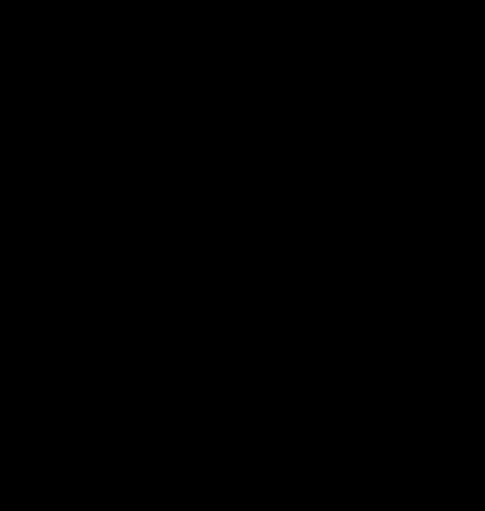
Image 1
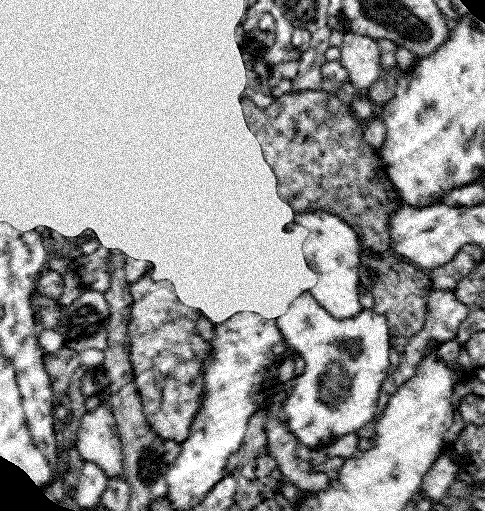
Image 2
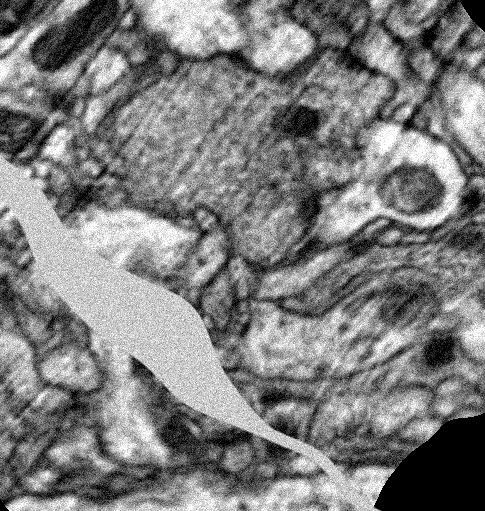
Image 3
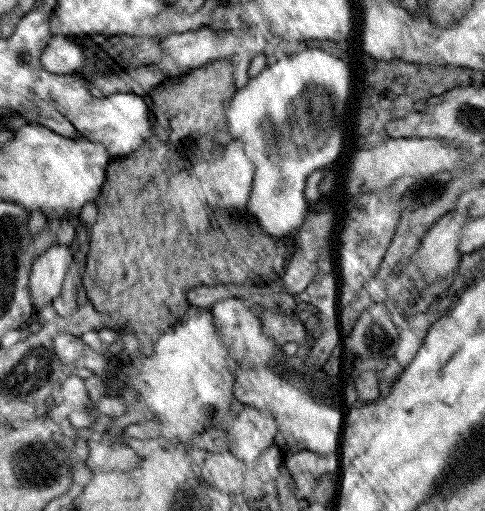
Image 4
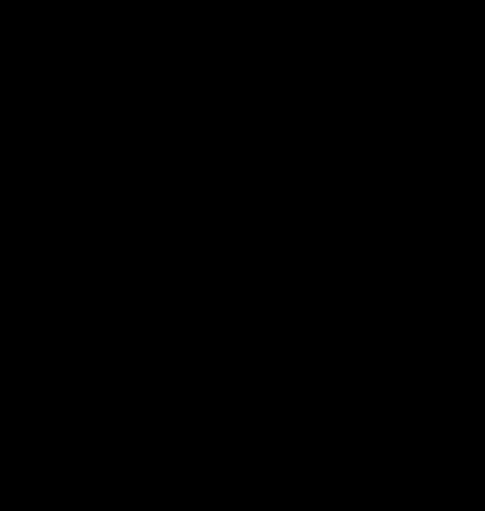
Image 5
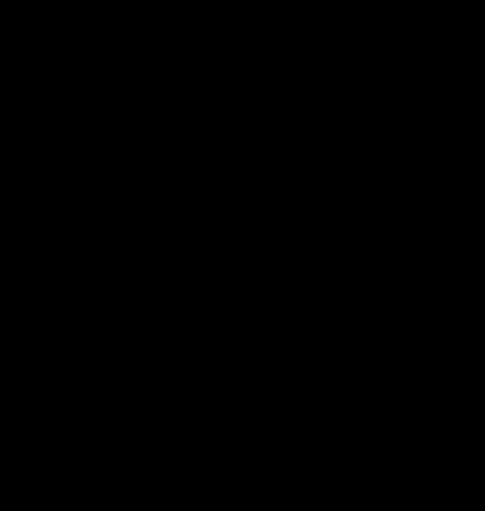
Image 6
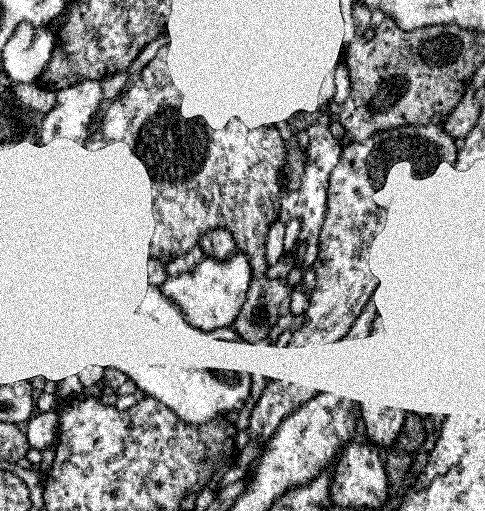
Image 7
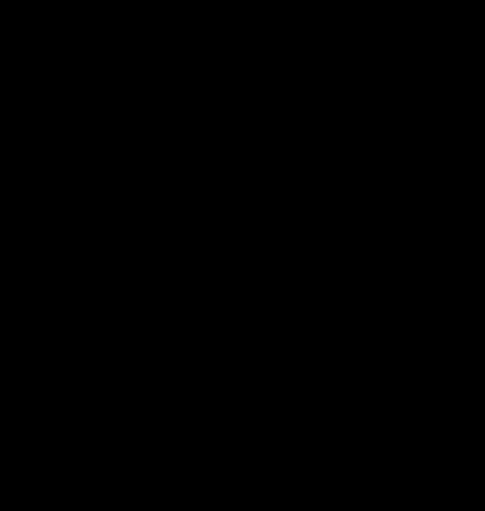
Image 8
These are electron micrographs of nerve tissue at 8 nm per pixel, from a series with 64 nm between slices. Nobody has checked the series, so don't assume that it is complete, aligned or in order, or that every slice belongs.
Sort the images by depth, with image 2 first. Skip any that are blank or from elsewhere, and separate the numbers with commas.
2, 4, 3, 7

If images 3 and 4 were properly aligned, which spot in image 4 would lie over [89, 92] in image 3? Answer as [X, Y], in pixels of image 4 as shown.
[49, 299]

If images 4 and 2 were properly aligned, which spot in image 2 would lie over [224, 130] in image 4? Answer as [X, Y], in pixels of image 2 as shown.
[368, 309]

